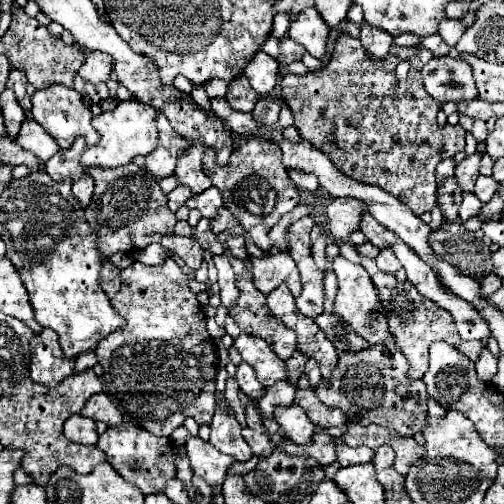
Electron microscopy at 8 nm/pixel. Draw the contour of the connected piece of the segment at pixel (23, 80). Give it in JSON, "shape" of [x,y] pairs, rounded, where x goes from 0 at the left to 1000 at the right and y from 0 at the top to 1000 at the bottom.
{"shape":[[[22,139],[18,159],[14,159],[14,175],[22,175],[38,198],[50,190],[50,171],[54,171],[54,151],[38,139]]]}

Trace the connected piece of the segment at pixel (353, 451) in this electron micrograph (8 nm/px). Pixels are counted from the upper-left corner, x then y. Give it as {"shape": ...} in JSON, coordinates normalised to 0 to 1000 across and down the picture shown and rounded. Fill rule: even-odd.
{"shape":[[[688,881],[669,885],[673,925],[700,925],[700,921],[716,921],[716,917],[736,917],[740,901],[744,897],[736,889],[728,889],[728,885],[712,885],[712,889],[696,889]]]}

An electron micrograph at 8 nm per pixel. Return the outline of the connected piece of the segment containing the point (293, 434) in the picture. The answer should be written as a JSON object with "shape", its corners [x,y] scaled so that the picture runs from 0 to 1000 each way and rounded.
{"shape":[[[589,802],[581,806],[550,806],[546,833],[562,849],[565,865],[585,881],[609,881],[621,865],[621,841],[609,833],[609,821]]]}

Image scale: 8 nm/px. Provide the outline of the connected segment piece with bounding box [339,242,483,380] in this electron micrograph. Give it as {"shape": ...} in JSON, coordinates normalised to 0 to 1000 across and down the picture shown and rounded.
{"shape":[[[677,480],[673,484],[677,492],[677,508],[688,512],[692,520],[708,520],[708,524],[720,524],[720,532],[732,540],[744,571],[748,571],[748,583],[752,583],[752,599],[760,607],[760,627],[768,631],[768,643],[772,643],[772,659],[780,663],[784,671],[784,683],[788,690],[796,694],[796,702],[808,710],[812,718],[812,750],[827,754],[843,742],[847,734],[847,702],[851,702],[851,687],[855,679],[863,675],[879,675],[879,679],[891,679],[899,683],[903,690],[911,690],[931,714],[946,718],[950,714],[950,702],[958,694],[958,679],[927,679],[927,675],[915,675],[915,667],[907,663],[907,651],[903,651],[903,639],[895,631],[891,619],[883,619],[879,611],[871,611],[863,599],[847,595],[843,587],[831,587],[827,571],[815,563],[815,560],[788,560],[788,552],[780,544],[764,544],[756,540],[748,528],[744,528],[744,516],[732,516],[732,512],[716,512],[708,500],[704,500],[704,488],[692,484],[692,480]]]}

